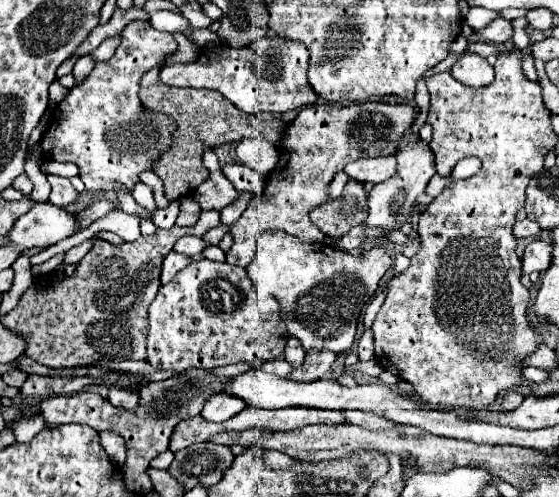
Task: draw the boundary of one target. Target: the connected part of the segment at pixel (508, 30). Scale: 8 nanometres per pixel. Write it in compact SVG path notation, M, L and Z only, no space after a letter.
M495 18L489 26L477 30L477 36L485 42L491 42L491 44L501 44L501 42L507 42L511 40L513 36L513 26L509 20L505 18Z

